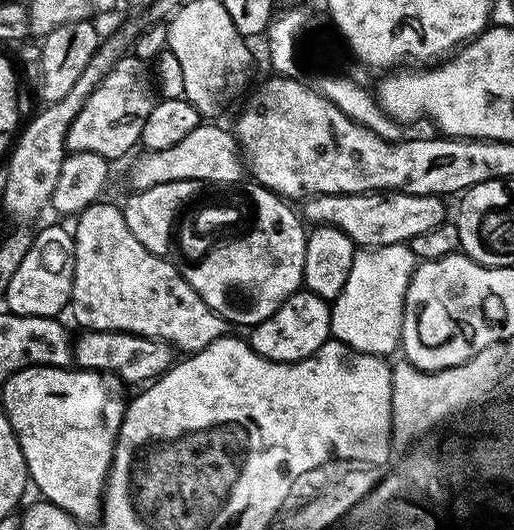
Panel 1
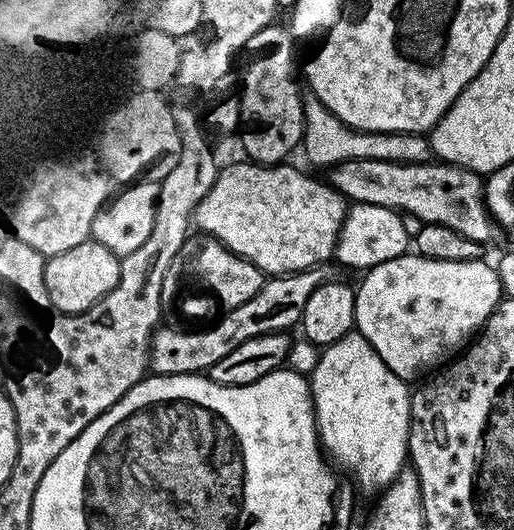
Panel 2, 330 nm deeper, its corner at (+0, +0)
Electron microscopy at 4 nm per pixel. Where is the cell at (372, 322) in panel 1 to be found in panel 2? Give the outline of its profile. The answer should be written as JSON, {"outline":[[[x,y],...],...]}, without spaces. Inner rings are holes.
{"outline":[[[358,331],[347,332],[345,336],[338,338],[338,342],[327,345],[321,352],[324,353],[317,358],[316,365],[313,366],[312,372],[310,371],[312,405],[316,411],[316,433],[320,436],[321,449],[337,469],[345,468],[362,487],[369,488],[375,494],[379,493],[392,484],[399,473],[405,471],[406,468],[406,461],[408,460],[408,423],[412,417],[412,398],[409,385],[402,378],[398,378],[398,374],[394,374],[394,370],[390,370],[390,366],[386,366],[386,362],[382,362],[382,358],[378,358],[378,350],[374,350],[374,346],[370,346],[368,339]]]}

